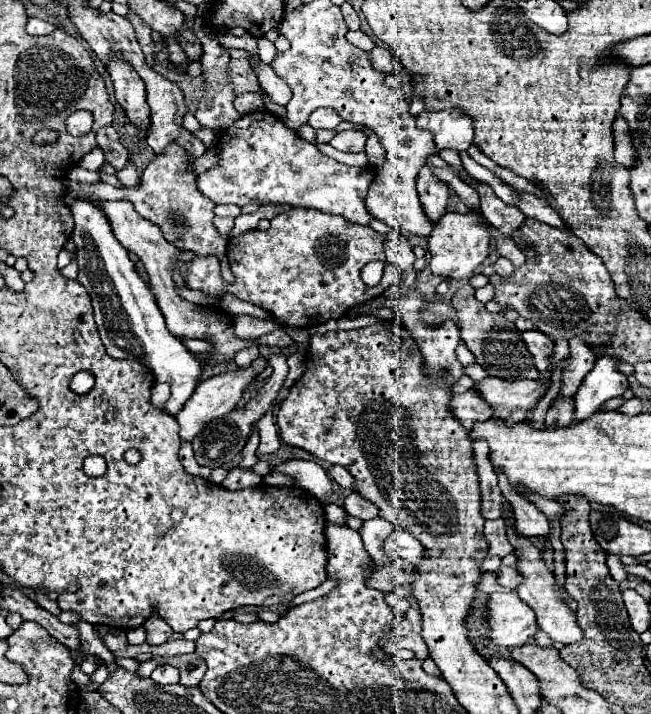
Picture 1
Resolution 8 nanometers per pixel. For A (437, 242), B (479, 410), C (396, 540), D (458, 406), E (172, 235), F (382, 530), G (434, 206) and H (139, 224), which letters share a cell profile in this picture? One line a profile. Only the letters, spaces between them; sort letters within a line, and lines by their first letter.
A
B D
C
E
F
G
H

